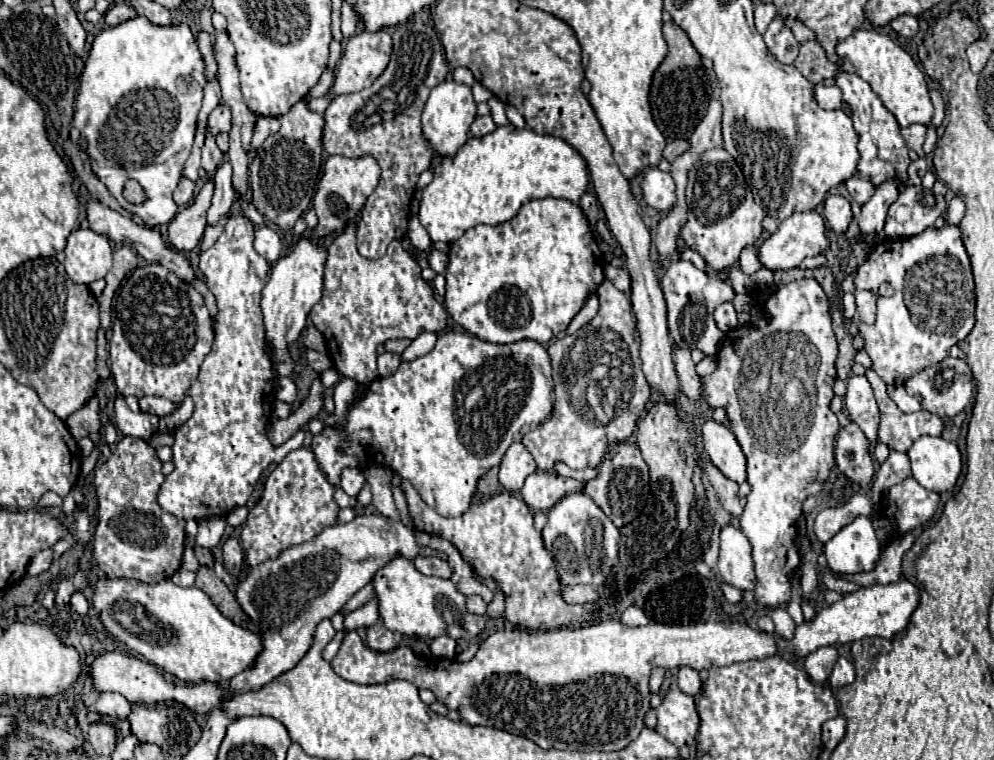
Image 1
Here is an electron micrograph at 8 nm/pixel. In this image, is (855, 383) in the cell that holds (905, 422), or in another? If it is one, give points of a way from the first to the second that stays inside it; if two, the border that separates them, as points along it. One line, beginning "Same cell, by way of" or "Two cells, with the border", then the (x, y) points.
Two cells, with the border (865, 374), (873, 388), (880, 413), (880, 423), (877, 431), (878, 442)

